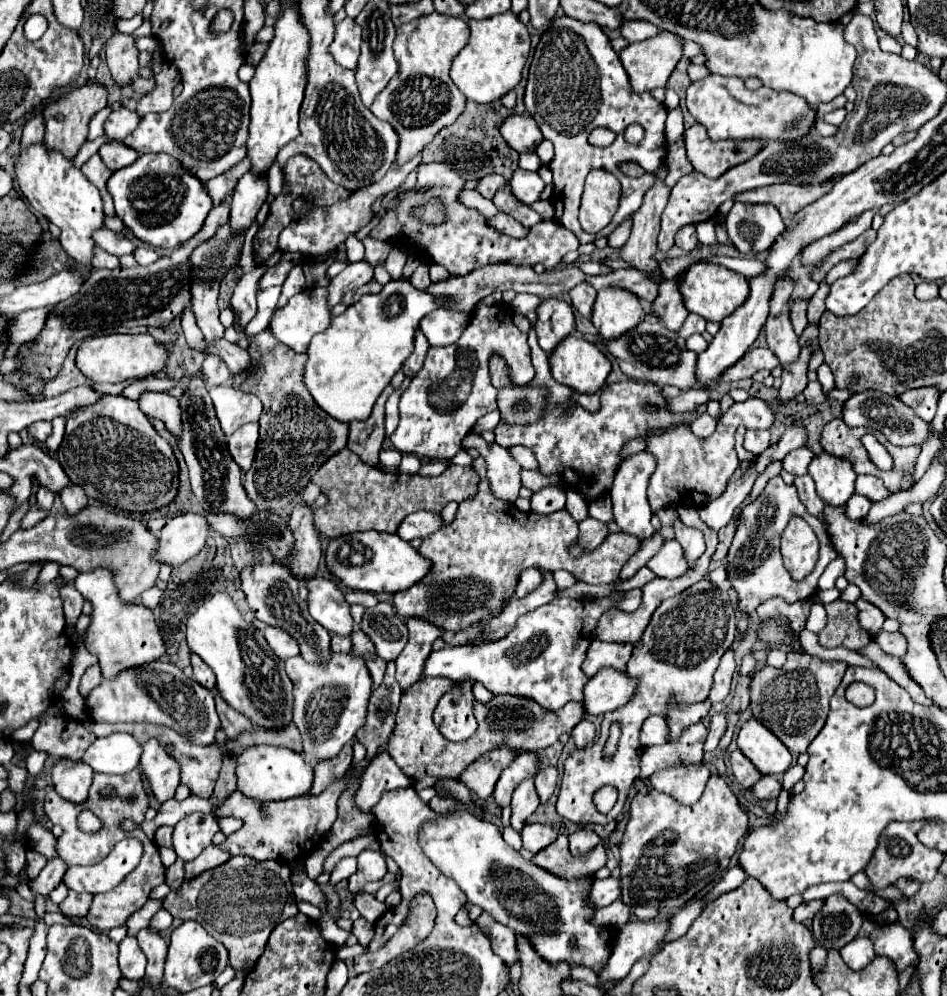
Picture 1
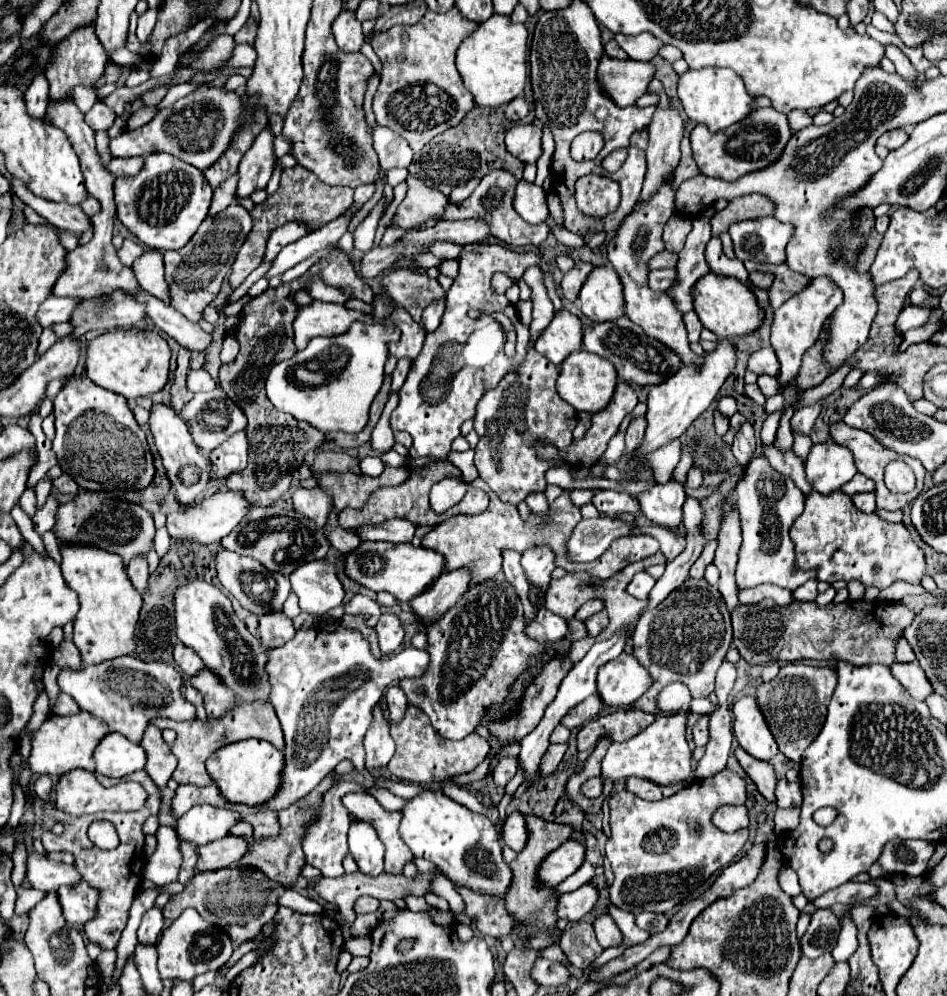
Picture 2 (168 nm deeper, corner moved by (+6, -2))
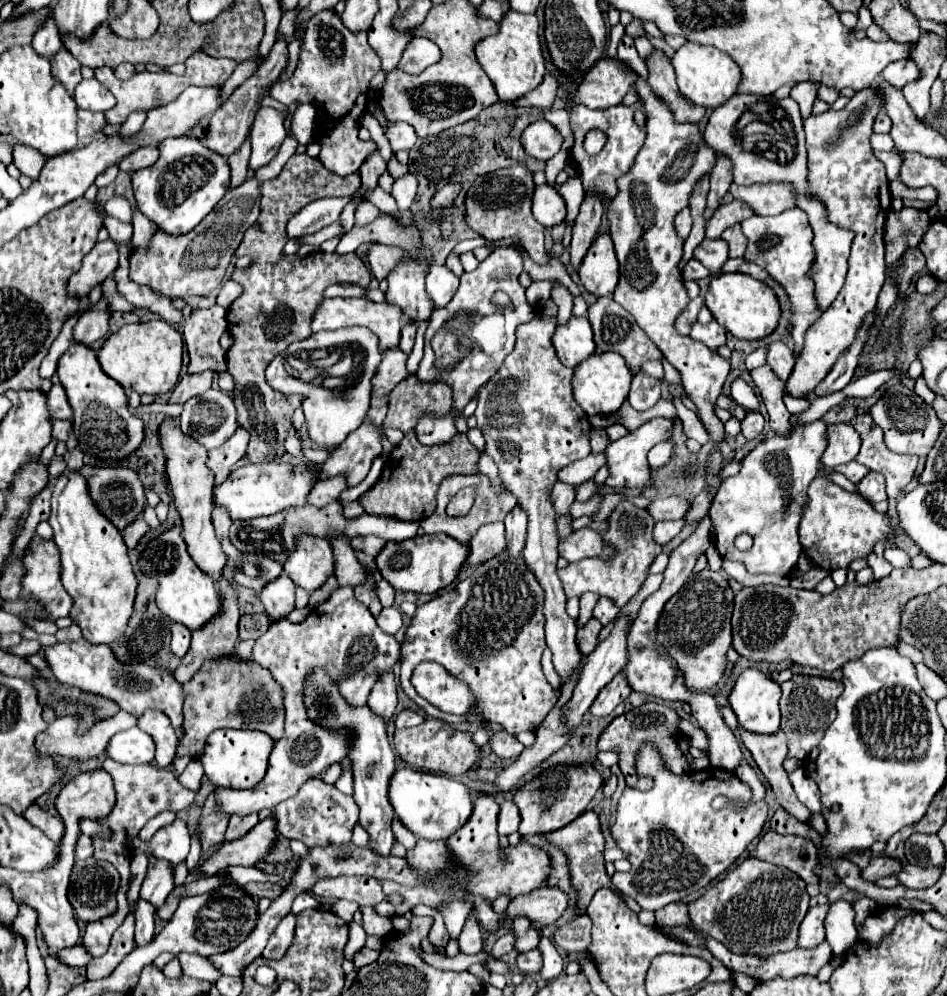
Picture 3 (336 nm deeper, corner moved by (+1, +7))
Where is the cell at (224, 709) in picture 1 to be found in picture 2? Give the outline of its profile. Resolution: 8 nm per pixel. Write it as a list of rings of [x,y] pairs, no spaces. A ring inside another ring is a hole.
[[[209,669],[191,677],[191,685],[201,691],[205,711],[211,719],[221,719],[221,715],[235,709],[235,695]]]

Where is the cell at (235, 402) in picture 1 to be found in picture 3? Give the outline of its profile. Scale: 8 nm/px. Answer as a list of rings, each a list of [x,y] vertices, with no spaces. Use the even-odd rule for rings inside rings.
[[[206,390],[184,404],[180,430],[206,450],[222,446],[238,428],[232,398],[222,390]]]

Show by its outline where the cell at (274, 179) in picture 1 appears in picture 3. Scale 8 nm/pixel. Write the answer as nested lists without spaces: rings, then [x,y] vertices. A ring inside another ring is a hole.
[[[298,106],[294,120],[292,120],[292,134],[294,138],[308,146],[314,138],[312,138],[312,130],[314,130],[314,122],[320,118],[320,112],[316,106]]]

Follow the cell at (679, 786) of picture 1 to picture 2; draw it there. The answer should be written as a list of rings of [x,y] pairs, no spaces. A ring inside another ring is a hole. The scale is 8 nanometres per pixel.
[[[671,683],[663,687],[663,691],[657,695],[657,707],[663,713],[669,715],[655,715],[655,721],[635,735],[629,741],[623,743],[611,743],[607,755],[601,761],[601,776],[587,780],[582,786],[582,793],[588,798],[596,798],[601,795],[604,779],[627,779],[627,777],[641,777],[655,785],[675,785],[675,783],[693,783],[695,771],[691,767],[691,749],[685,739],[687,733],[687,717],[691,707],[691,693],[683,683]]]

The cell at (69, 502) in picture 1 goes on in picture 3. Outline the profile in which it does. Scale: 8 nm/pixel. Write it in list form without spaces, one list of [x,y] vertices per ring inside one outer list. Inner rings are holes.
[[[80,448],[68,450],[68,452],[64,454],[64,460],[66,460],[66,464],[68,464],[68,468],[70,468],[70,470],[80,470],[80,468],[84,466],[82,458],[84,458],[84,454],[82,454],[82,450],[80,450]]]

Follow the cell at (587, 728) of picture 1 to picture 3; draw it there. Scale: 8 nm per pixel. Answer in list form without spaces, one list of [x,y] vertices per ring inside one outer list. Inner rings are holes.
[[[648,702],[648,704],[642,704],[638,706],[636,710],[630,710],[622,716],[618,716],[600,736],[598,740],[598,748],[600,750],[616,750],[620,754],[620,760],[618,760],[618,766],[626,778],[626,786],[632,786],[636,790],[650,790],[652,788],[652,780],[650,778],[636,778],[636,770],[634,770],[634,760],[636,760],[636,748],[640,744],[645,744],[646,740],[654,743],[655,746],[660,748],[666,764],[672,768],[674,774],[684,774],[688,772],[688,760],[684,758],[684,754],[680,752],[680,748],[677,743],[676,734],[678,734],[678,724],[680,724],[680,716],[668,708],[668,706],[662,706],[662,704],[654,704],[654,702]]]

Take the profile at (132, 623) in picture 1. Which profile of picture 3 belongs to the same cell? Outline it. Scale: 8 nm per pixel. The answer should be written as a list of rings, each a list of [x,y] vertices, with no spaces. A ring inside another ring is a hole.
[[[66,470],[54,478],[48,524],[54,530],[54,544],[60,550],[62,584],[74,600],[70,610],[72,622],[80,626],[82,636],[92,644],[110,644],[118,640],[132,616],[138,580],[120,530],[96,510],[96,504],[88,498],[88,484],[80,472]]]

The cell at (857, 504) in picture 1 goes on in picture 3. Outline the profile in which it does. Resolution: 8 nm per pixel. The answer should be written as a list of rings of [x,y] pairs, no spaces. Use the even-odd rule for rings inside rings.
[[[868,472],[860,484],[858,484],[862,496],[874,504],[874,502],[880,502],[880,500],[886,500],[886,490],[884,490],[884,476],[880,472]]]

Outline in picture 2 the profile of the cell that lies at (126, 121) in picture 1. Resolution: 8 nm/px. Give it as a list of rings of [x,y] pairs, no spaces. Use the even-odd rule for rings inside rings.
[[[95,103],[95,107],[85,115],[87,119],[87,125],[93,129],[93,131],[109,131],[115,123],[115,113],[103,105],[103,103]]]

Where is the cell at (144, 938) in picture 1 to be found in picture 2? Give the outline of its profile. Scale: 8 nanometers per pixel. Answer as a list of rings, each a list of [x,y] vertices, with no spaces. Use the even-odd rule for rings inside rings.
[[[153,907],[151,911],[147,911],[143,915],[141,927],[137,931],[137,939],[139,939],[139,943],[151,943],[151,945],[155,945],[161,931],[163,931],[163,915],[161,915],[159,909]]]

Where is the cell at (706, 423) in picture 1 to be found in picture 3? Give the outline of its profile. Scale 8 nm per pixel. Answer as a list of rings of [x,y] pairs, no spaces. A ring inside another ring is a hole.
[[[662,442],[662,444],[656,444],[648,452],[648,462],[650,462],[650,466],[662,466],[662,464],[670,462],[670,456],[672,456],[672,444]]]

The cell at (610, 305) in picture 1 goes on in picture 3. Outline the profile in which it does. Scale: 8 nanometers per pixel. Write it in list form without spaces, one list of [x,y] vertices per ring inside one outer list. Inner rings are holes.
[[[598,234],[578,268],[580,282],[596,296],[610,296],[618,284],[618,260],[610,234]]]

